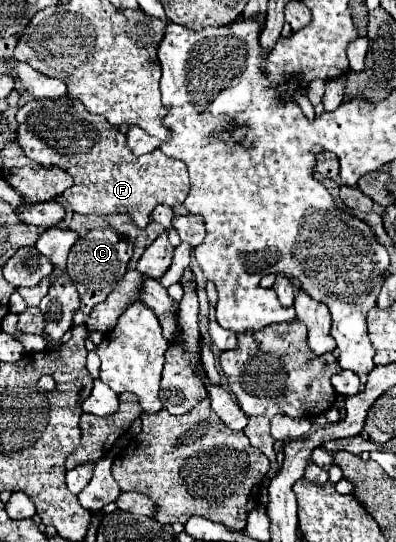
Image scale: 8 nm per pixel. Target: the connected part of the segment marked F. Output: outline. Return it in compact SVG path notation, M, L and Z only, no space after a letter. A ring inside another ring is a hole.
M68 96L56 100L32 100L18 108L16 114L18 124L18 144L24 148L26 156L34 162L42 162L42 166L62 166L72 178L74 186L62 194L62 202L66 208L78 214L114 214L126 212L132 216L136 226L146 226L150 212L158 204L178 206L188 196L188 170L182 160L170 158L160 150L154 150L144 156L132 154L126 146L126 134L118 130L118 126L108 124L106 118L98 114L90 114L82 102L72 100Z

